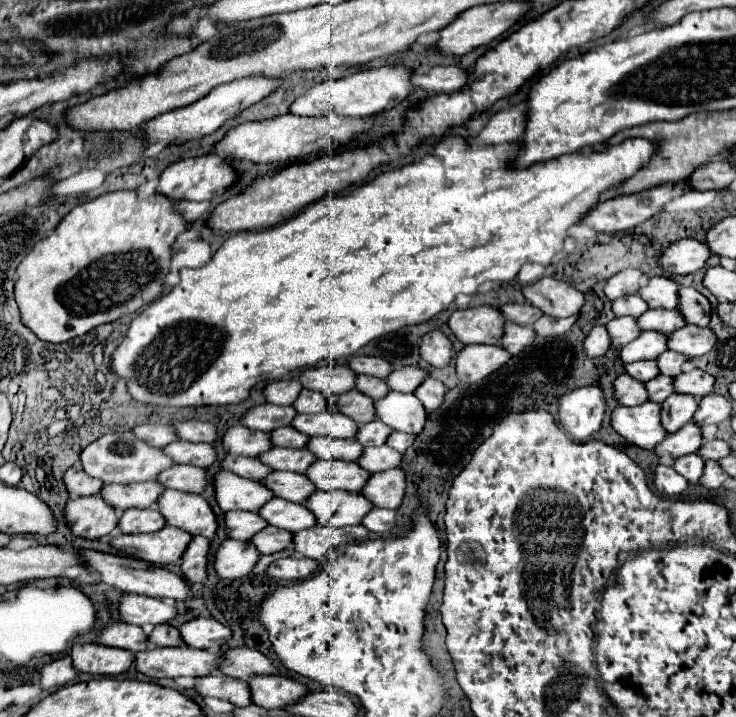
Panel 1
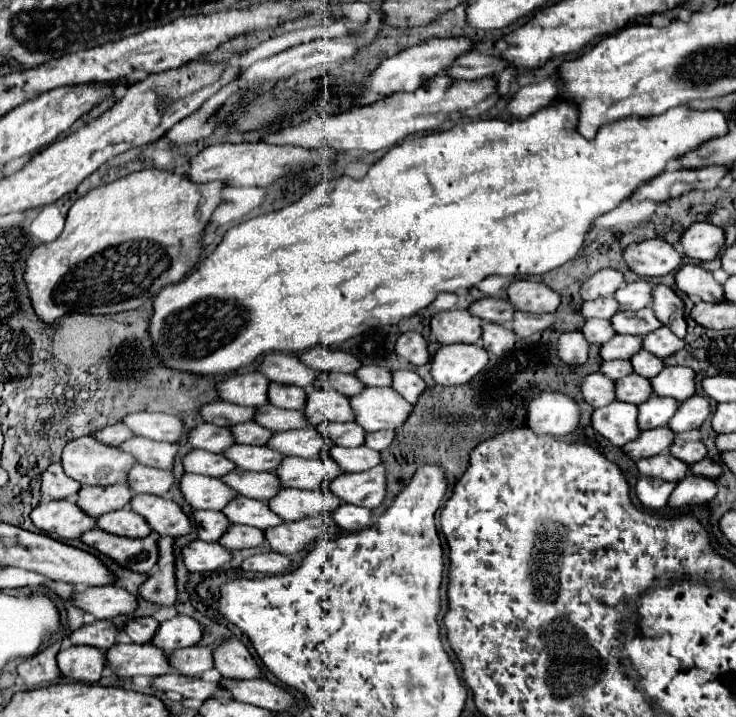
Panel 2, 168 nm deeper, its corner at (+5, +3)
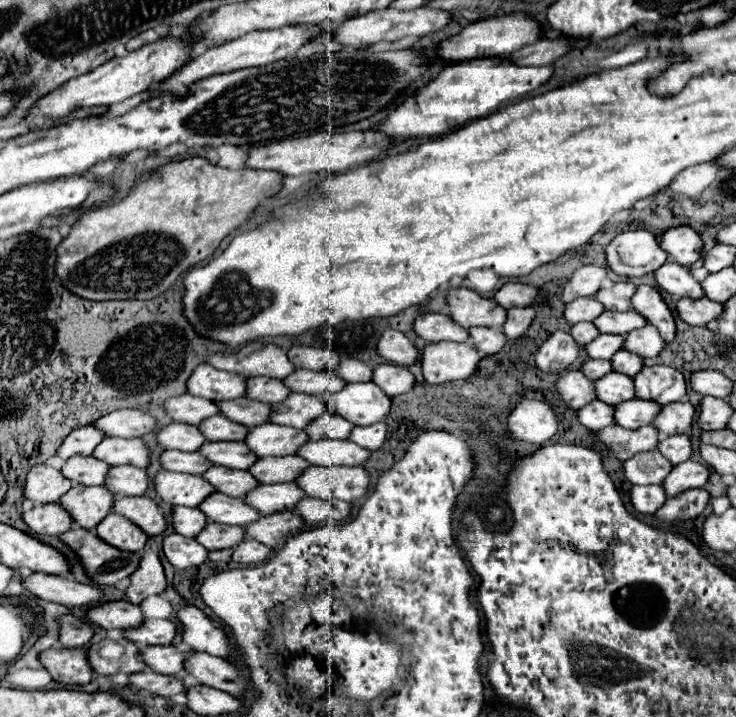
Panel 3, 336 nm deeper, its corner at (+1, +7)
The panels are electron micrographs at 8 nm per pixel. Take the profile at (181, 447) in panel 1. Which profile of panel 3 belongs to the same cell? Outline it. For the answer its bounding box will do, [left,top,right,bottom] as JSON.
[92,437,148,467]

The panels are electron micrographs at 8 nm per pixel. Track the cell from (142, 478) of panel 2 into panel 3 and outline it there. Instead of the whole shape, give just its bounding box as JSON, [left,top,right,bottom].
[104,465,148,497]

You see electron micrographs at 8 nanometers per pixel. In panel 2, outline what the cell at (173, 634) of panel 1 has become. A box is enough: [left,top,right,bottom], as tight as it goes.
[124,617,160,643]

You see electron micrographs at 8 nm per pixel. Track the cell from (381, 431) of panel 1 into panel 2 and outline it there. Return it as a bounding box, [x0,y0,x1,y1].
[318,421,366,447]

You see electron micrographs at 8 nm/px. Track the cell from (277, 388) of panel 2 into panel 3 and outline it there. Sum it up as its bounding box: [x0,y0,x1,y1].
[244,377,290,403]

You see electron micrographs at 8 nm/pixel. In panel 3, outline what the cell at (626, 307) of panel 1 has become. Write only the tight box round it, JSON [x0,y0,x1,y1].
[564,297,604,325]

